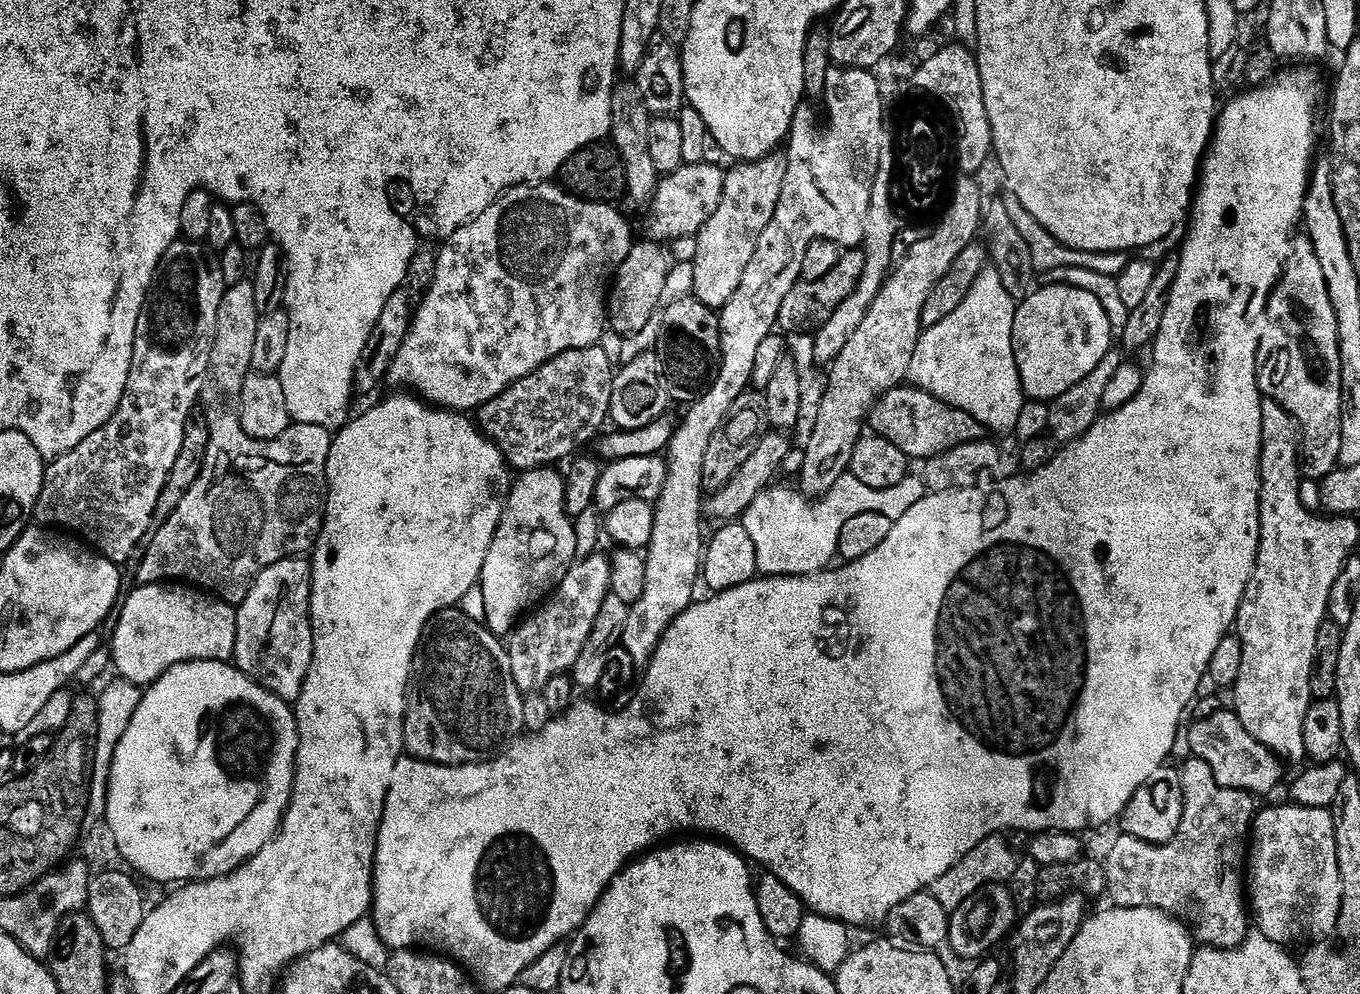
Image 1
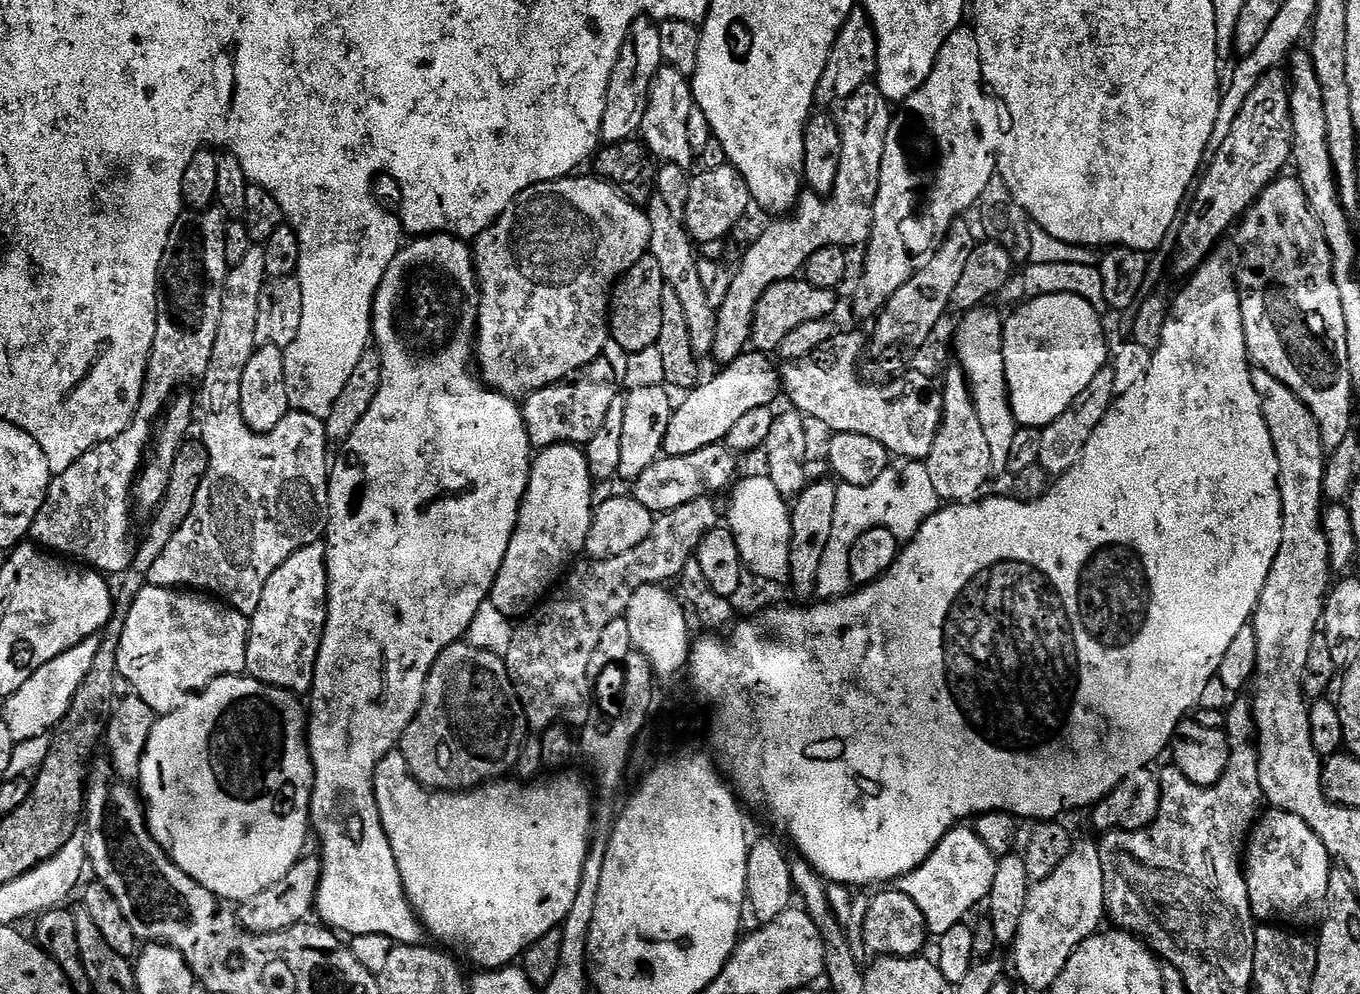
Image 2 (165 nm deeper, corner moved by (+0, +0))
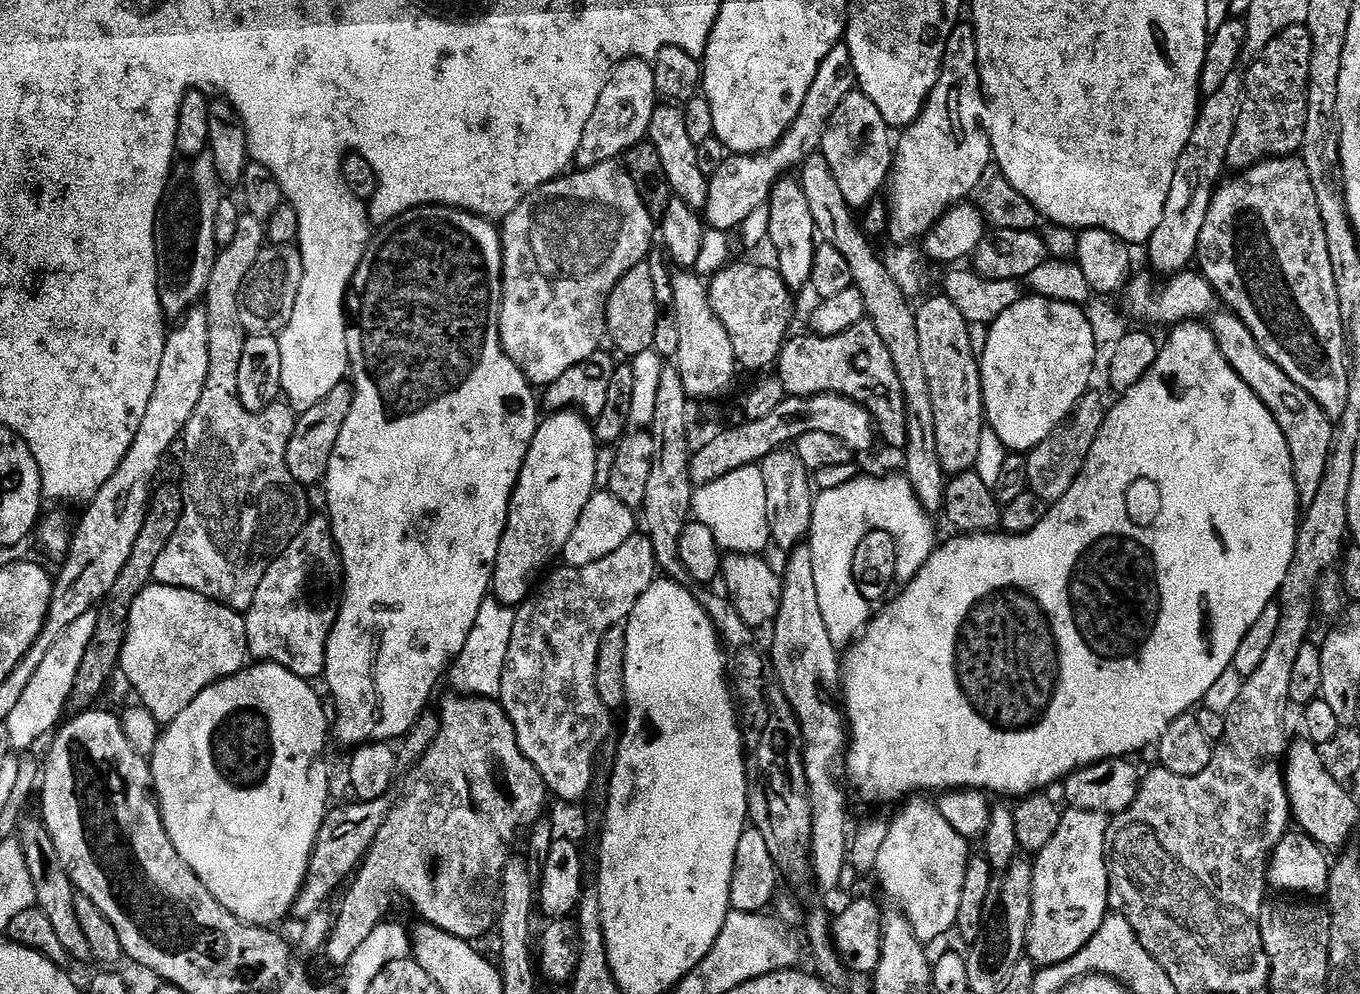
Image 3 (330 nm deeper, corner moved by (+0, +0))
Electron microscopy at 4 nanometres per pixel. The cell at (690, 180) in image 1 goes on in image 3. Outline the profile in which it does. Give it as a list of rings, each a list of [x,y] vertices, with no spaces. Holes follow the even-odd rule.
[[[841,42],[834,46],[834,50],[830,50],[830,54],[822,62],[822,66],[818,70],[818,78],[814,78],[814,86],[810,86],[810,94],[806,94],[806,102],[802,106],[802,110],[798,114],[798,118],[792,123],[788,133],[785,134],[783,140],[769,148],[766,154],[732,154],[724,160],[716,168],[716,173],[711,173],[708,181],[708,198],[706,206],[702,209],[703,219],[706,221],[709,229],[716,229],[725,233],[731,233],[731,228],[739,229],[746,222],[746,218],[754,213],[758,207],[762,207],[769,203],[772,196],[772,187],[776,184],[776,179],[783,172],[799,169],[804,161],[811,156],[817,155],[820,151],[820,143],[826,134],[826,126],[828,120],[834,114],[834,110],[838,110],[838,106],[842,106],[842,98],[846,98],[852,92],[857,91],[856,71],[854,70],[854,62],[851,58],[851,52],[847,43]]]

